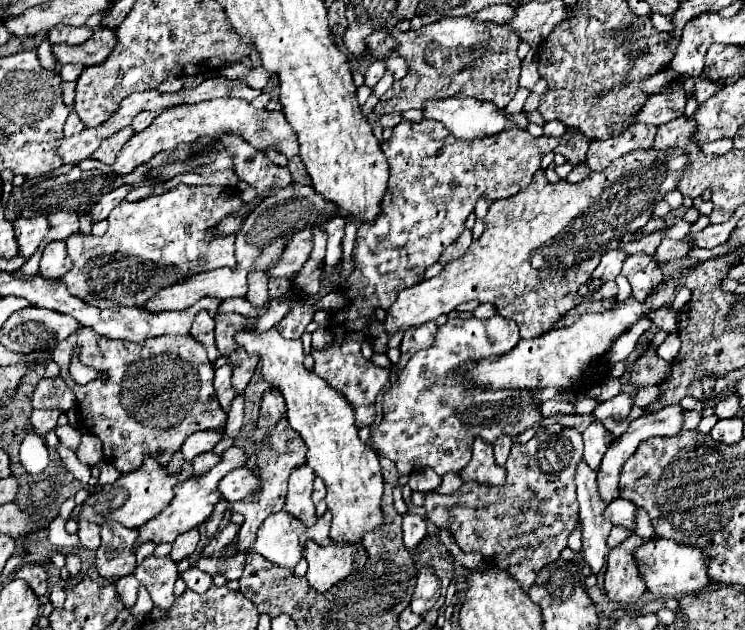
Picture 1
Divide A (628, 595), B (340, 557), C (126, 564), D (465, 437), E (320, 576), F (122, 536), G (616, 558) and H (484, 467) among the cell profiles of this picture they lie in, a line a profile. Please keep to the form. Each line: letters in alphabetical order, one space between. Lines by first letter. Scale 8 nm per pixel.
A G
B E
C F
D
H

